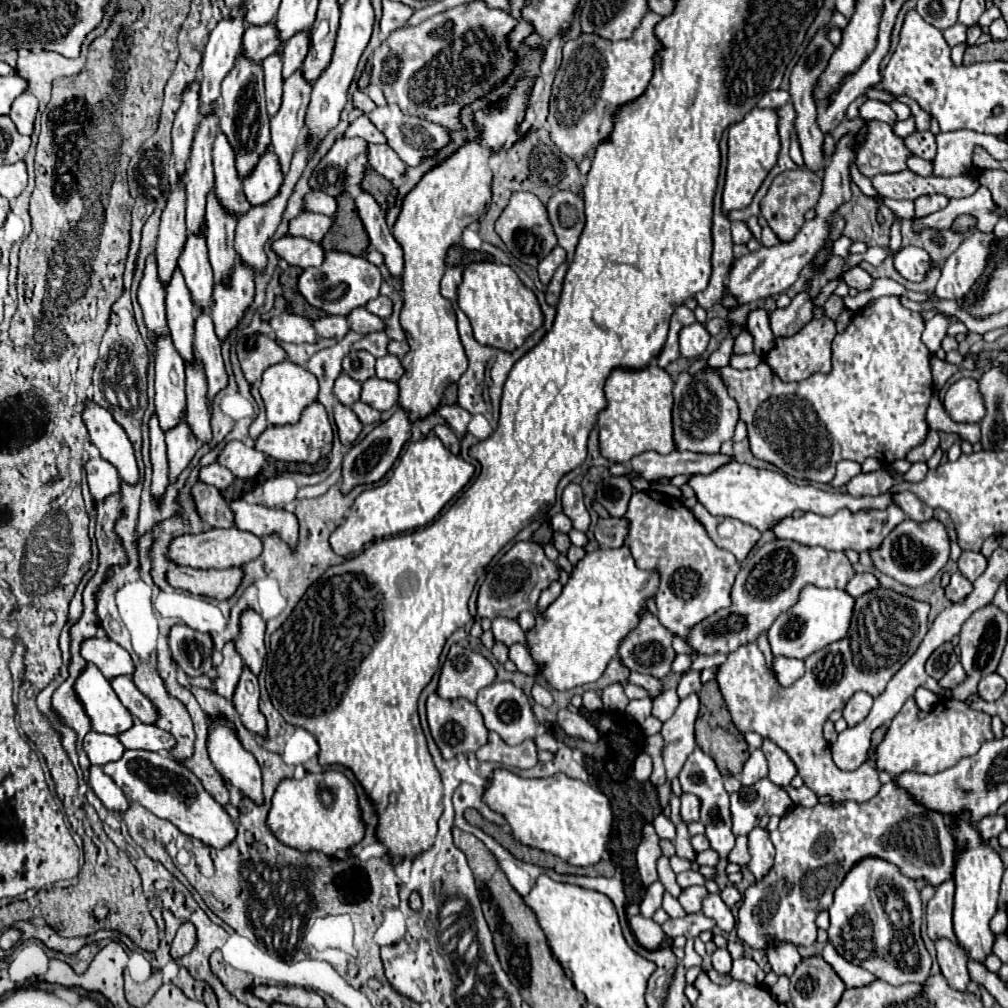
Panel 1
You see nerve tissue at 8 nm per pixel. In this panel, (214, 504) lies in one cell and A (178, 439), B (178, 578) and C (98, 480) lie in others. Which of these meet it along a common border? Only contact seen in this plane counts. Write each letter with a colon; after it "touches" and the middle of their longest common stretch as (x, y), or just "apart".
A: apart
B: apart
C: apart

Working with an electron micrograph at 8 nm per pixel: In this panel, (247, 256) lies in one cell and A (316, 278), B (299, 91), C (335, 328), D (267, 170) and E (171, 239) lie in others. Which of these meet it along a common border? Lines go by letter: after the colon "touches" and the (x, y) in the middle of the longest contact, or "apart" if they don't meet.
A: apart
B: touches (290, 162)
C: apart
D: touches (272, 198)
E: apart

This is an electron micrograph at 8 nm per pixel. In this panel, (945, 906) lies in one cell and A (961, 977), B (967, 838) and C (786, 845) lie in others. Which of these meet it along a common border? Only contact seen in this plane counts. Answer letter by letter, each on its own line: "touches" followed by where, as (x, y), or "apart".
A: touches (944, 937)
B: touches (953, 906)
C: touches (944, 880)

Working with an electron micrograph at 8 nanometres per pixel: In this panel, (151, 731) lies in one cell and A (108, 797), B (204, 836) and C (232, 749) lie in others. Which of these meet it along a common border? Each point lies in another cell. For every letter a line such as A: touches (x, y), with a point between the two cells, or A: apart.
A: apart
B: touches (146, 750)
C: apart

